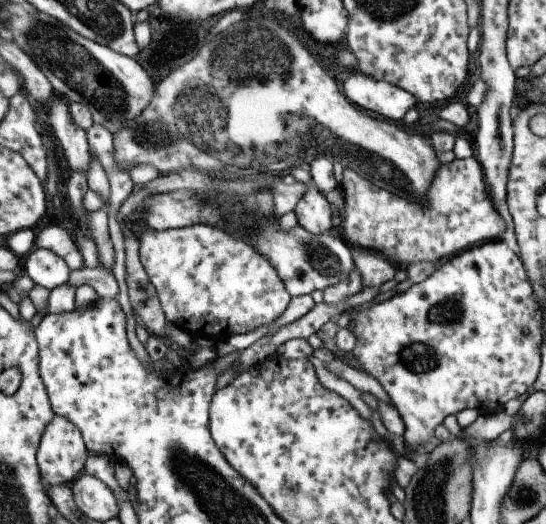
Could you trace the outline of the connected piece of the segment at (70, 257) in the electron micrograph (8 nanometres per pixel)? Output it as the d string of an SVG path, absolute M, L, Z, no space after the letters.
M46 227L39 230L36 247L54 250L63 257L72 271L86 268L84 255L75 236L63 227Z

